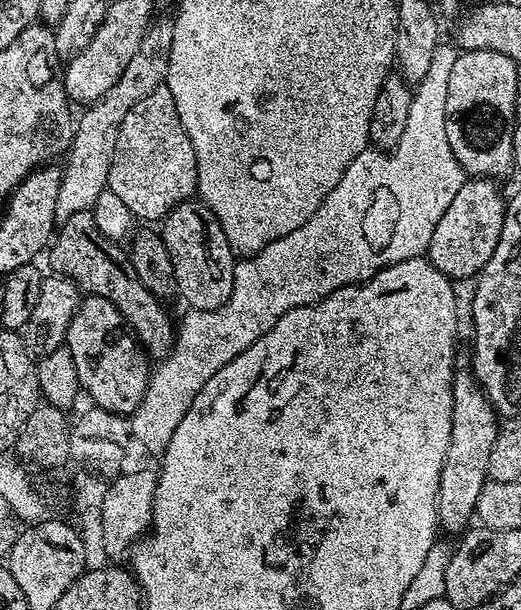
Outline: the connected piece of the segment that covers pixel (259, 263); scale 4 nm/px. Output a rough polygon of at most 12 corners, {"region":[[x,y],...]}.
{"region":[[456,47],[405,136],[361,151],[301,228],[186,311],[130,437],[162,455],[189,404],[285,312],[426,255],[465,180],[445,136]]}

